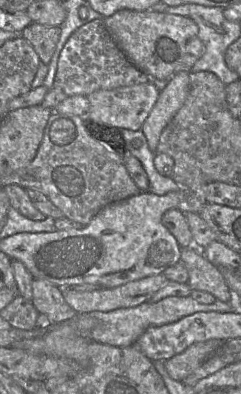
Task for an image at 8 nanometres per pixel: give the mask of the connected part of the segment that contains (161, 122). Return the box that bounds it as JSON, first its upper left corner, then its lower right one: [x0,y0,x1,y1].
[141,72,190,153]

